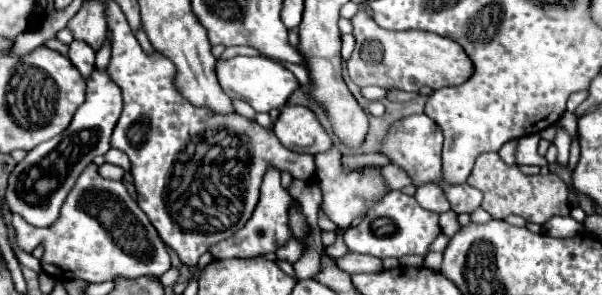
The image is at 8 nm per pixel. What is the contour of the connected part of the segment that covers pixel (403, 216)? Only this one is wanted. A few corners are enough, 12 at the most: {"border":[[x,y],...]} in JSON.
{"border":[[390,192],[358,226],[352,252],[376,258],[426,254],[438,214]]}

